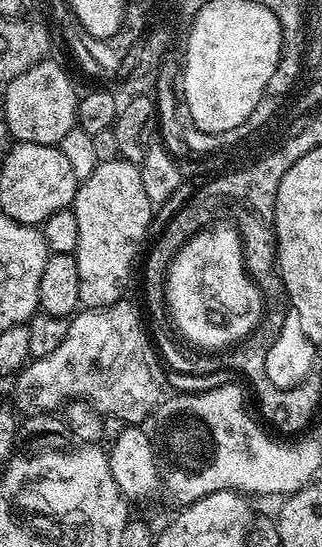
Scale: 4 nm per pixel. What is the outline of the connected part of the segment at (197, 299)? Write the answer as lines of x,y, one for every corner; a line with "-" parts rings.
236,226
204,227
178,249
165,277
164,302
180,338
197,349
229,349
256,330
263,318
263,291
245,267

